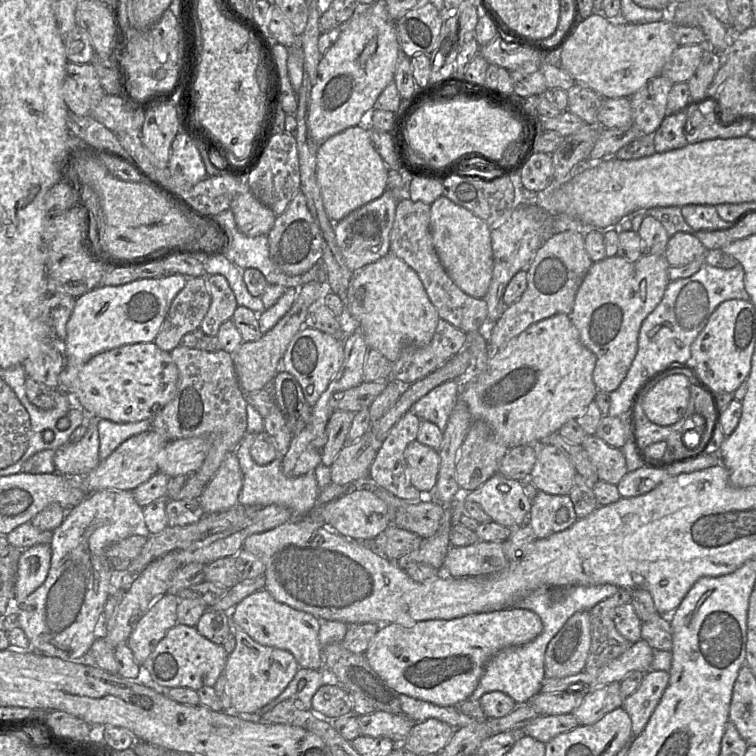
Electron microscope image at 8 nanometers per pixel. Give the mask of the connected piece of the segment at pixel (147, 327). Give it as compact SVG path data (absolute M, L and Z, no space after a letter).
M181 274L161 278L136 279L118 286L97 286L76 298L75 306L66 325L66 338L62 345L65 363L59 376L59 389L77 401L78 374L93 356L126 344L154 342L175 296L184 288L187 278Z

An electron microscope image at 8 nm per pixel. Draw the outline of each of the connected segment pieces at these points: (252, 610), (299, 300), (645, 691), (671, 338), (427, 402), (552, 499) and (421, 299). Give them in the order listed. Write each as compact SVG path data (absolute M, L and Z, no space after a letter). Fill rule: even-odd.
M258 590L235 605L230 611L230 620L257 643L289 651L299 667L323 669L323 649L318 640L318 618L276 601L267 590Z
M328 278L326 283L311 281L298 289L296 298L289 311L267 333L254 342L242 342L241 345L230 353L234 363L238 382L245 394L262 390L281 368L281 361L286 349L293 337L305 326L308 308L319 297L329 292Z
M650 670L639 687L625 698L622 707L630 716L632 734L637 737L647 725L669 683L669 672Z
M705 262L692 276L668 283L662 300L642 322L636 356L620 386L610 393L608 416L626 417L635 395L642 391L658 370L672 362L691 360L691 344L720 303L730 299L750 300L744 277L744 268L740 263L723 269Z
M449 380L432 389L410 408L421 420L427 420L444 432L457 401L461 398L462 382Z
M538 491L531 502L531 509L526 520L537 539L546 538L554 533L564 531L577 520L573 503L568 495L552 495ZM560 508L566 508L569 518L564 523L556 523L555 515Z
M390 252L379 260L364 266L360 271L353 271L353 277L348 287L346 310L359 323L368 350L379 351L391 363L399 359L402 348L406 344L427 346L435 334L440 319L418 274L403 260Z

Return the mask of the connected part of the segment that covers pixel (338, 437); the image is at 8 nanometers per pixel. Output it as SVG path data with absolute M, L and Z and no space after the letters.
M336 410L331 415L326 427L327 442L322 451L321 464L331 467L342 448L347 444L347 436L354 414Z

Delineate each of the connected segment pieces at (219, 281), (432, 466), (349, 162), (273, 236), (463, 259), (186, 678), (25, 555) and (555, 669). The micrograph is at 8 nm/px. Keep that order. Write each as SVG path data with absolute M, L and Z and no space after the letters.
M223 275L206 276L206 288L210 294L211 303L200 329L205 335L216 336L221 324L232 319L238 304L227 279Z
M415 439L406 447L404 458L409 481L422 495L428 494L436 485L440 467L439 452Z
M358 125L320 144L316 157L316 177L329 219L338 223L352 211L379 198L387 189L388 170L375 150L368 130Z
M300 191L293 196L285 211L276 217L268 235L269 255L275 266L289 276L306 273L323 255L323 238Z
M441 195L430 205L430 232L435 251L448 276L464 293L483 299L493 272L490 226L469 210Z
M177 623L168 630L141 667L152 682L162 690L190 688L198 691L204 686L213 687L223 674L228 653L222 645L206 639L195 627Z
M49 544L24 549L19 557L14 602L21 606L25 599L45 581L51 563Z
M589 611L573 614L549 642L545 678L564 678L583 671L591 644Z

